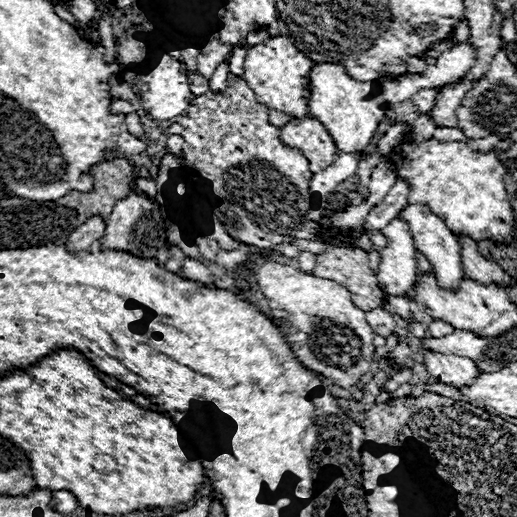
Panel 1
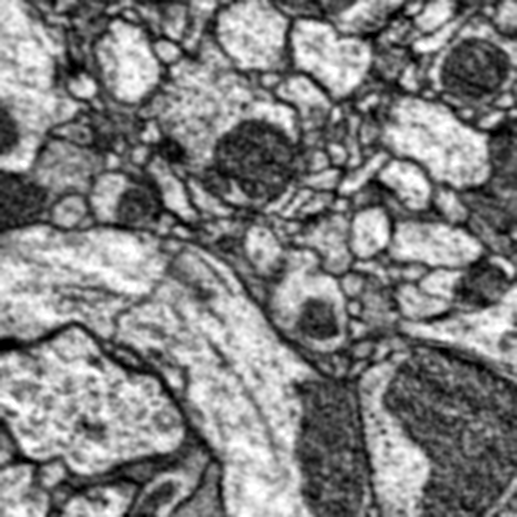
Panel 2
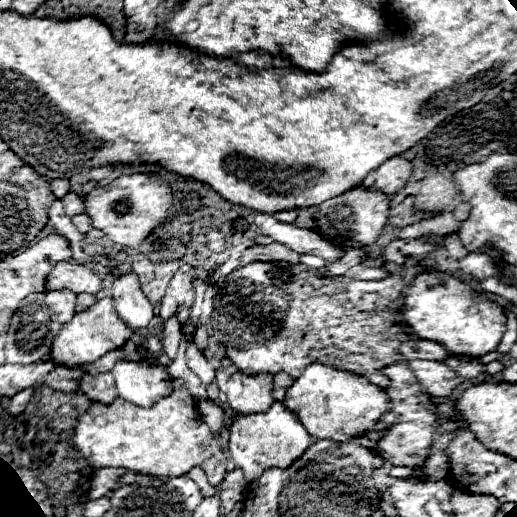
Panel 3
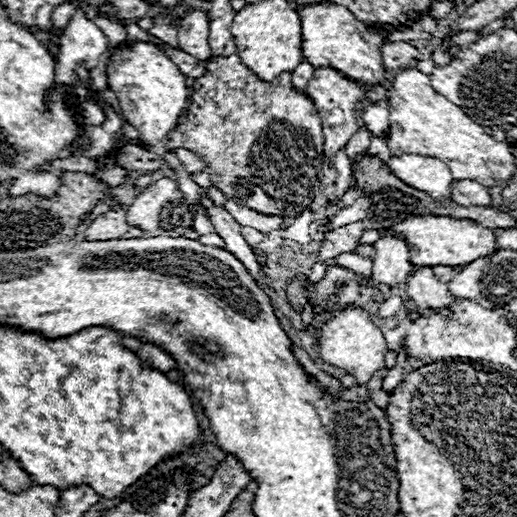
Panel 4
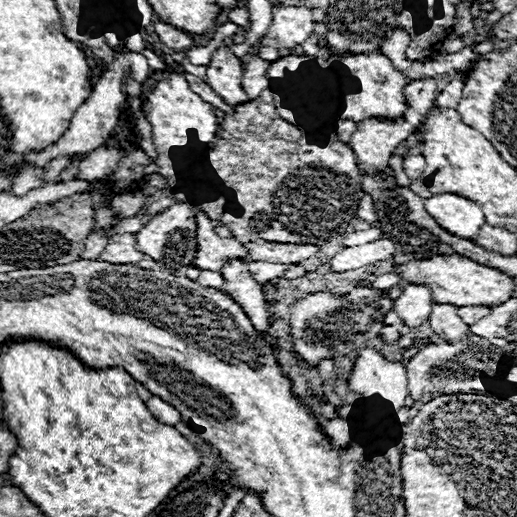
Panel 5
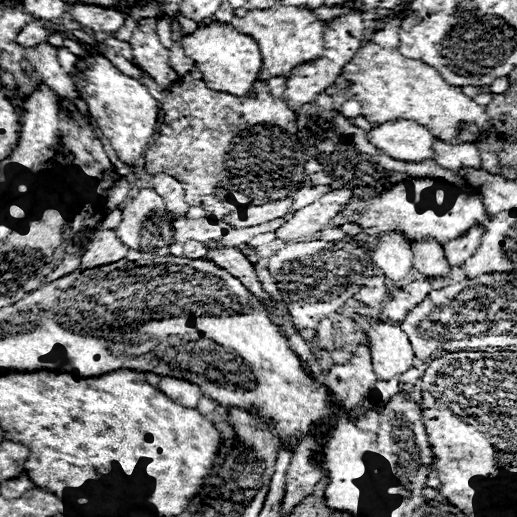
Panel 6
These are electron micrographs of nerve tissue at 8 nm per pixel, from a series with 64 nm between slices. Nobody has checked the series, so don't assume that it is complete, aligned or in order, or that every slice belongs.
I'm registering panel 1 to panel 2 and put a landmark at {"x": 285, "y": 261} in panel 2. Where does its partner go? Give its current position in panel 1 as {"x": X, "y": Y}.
{"x": 310, "y": 292}

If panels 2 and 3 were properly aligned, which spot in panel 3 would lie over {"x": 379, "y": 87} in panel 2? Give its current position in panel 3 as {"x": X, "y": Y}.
{"x": 214, "y": 446}

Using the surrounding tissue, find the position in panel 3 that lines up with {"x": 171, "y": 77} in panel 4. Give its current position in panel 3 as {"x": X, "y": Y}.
{"x": 442, "y": 337}

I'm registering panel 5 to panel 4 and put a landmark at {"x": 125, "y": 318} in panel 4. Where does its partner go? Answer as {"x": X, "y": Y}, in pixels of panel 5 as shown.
{"x": 137, "y": 368}

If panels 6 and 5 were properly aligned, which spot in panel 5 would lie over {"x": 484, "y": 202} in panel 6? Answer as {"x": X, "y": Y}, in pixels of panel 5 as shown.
{"x": 507, "y": 281}

